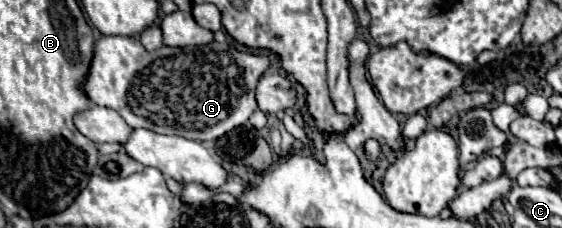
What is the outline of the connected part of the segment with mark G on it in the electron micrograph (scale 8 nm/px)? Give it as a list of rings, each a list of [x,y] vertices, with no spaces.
[[[100,36],[94,44],[94,56],[82,82],[84,94],[98,106],[116,110],[130,128],[146,128],[158,134],[176,134],[190,140],[216,140],[222,134],[248,122],[258,110],[256,86],[260,76],[270,70],[270,58],[264,54],[240,52],[230,44],[210,42],[206,46],[170,48],[162,46],[148,52],[138,38]]]

